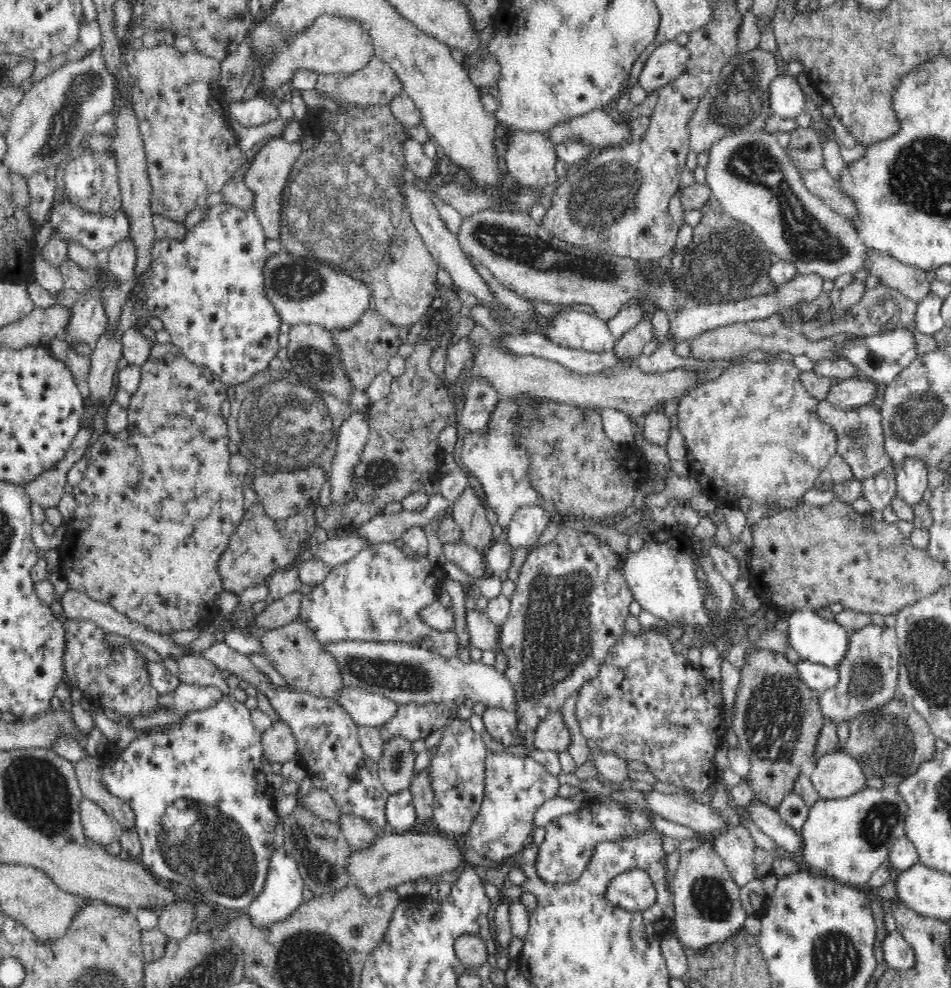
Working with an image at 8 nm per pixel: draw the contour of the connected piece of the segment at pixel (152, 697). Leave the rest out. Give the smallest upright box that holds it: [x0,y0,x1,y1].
[64,619,160,726]

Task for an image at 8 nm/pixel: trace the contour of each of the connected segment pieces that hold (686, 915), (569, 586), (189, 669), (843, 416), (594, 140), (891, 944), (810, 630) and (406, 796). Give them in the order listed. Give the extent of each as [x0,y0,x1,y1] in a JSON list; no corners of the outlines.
[[673,846,749,951],[501,520,633,734],[176,654,232,697],[817,402,890,480],[545,109,628,147],[882,930,916,971],[788,609,849,668],[385,789,417,832]]

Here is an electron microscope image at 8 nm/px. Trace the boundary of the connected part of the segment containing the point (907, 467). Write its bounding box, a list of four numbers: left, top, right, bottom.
[895,458,928,508]

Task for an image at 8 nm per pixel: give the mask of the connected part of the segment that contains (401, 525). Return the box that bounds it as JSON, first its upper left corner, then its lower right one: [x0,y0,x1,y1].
[349,492,448,544]

